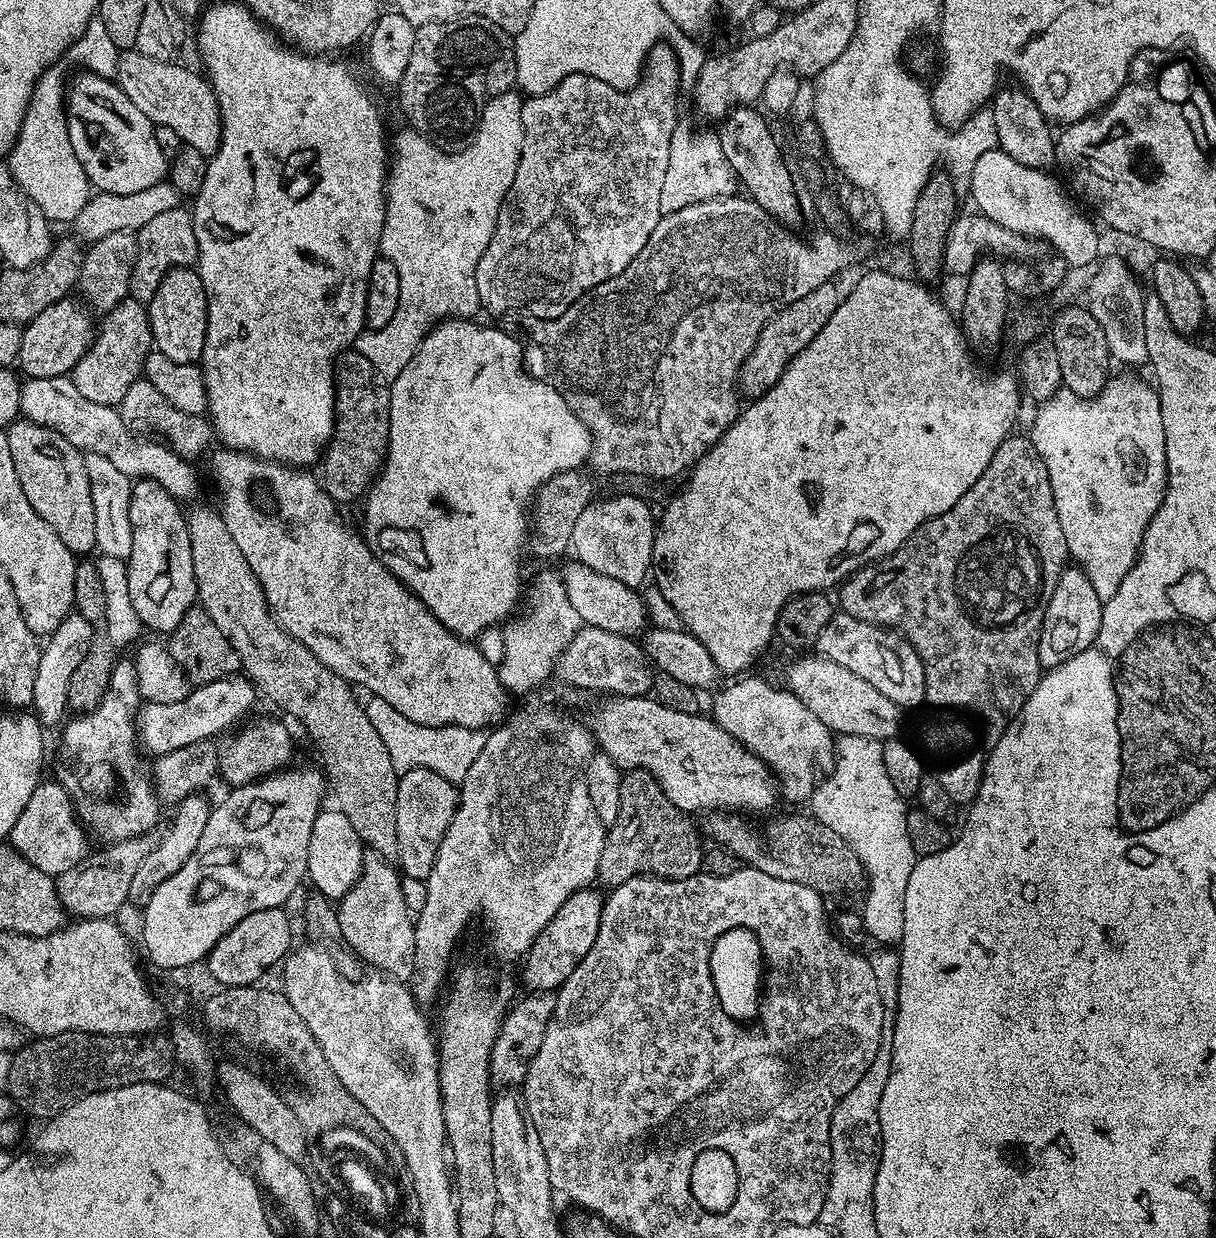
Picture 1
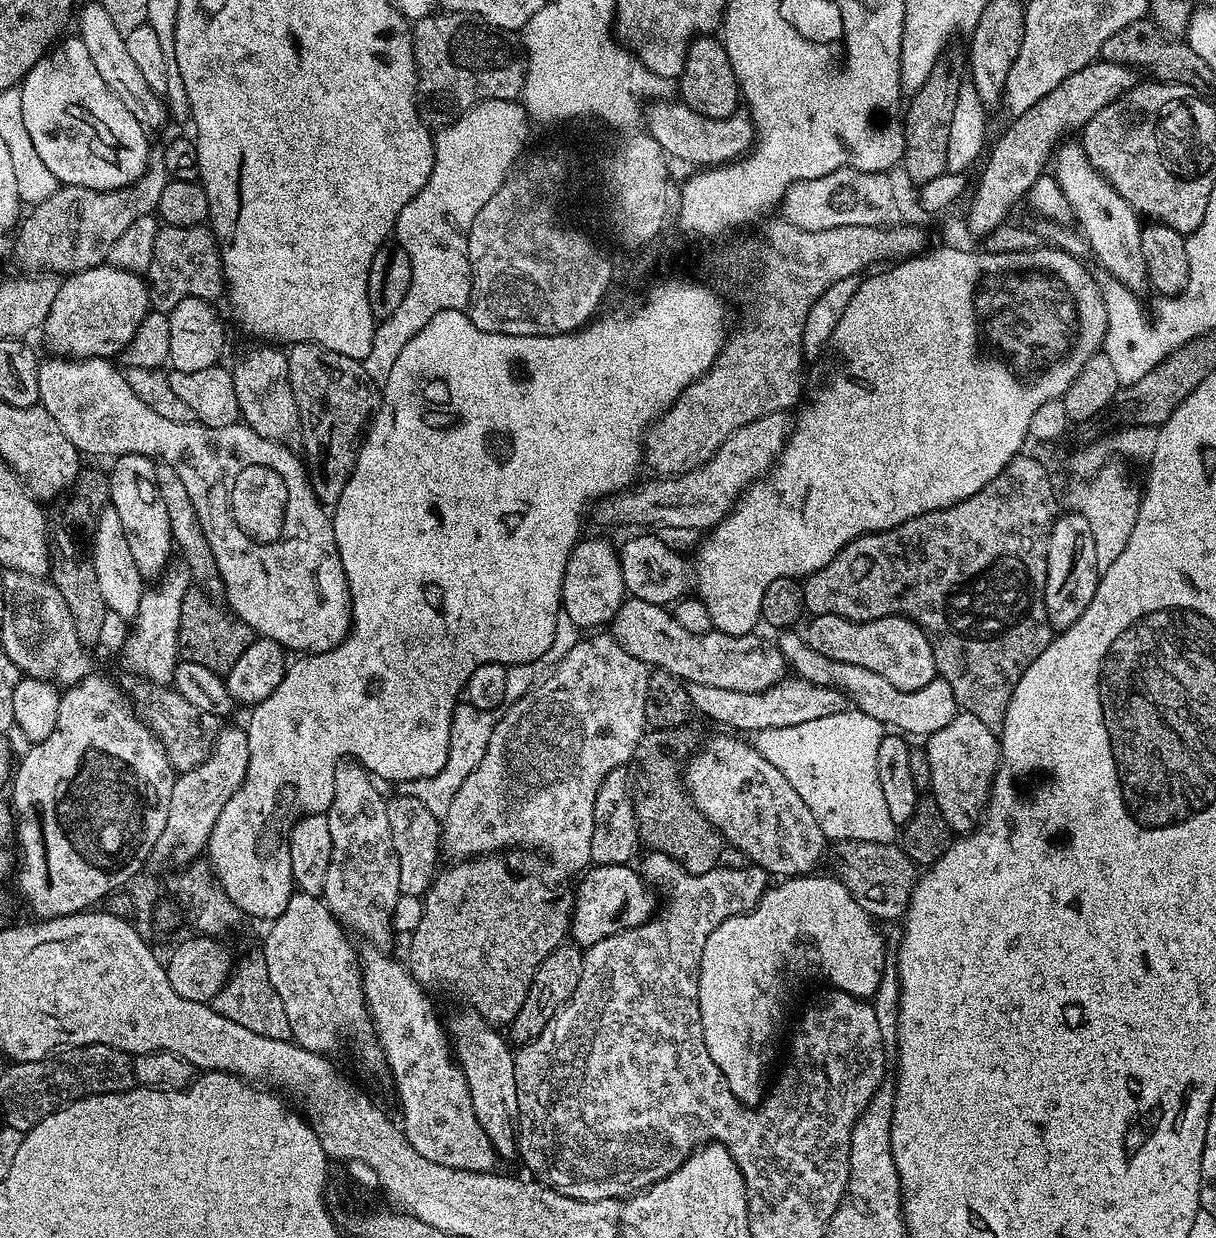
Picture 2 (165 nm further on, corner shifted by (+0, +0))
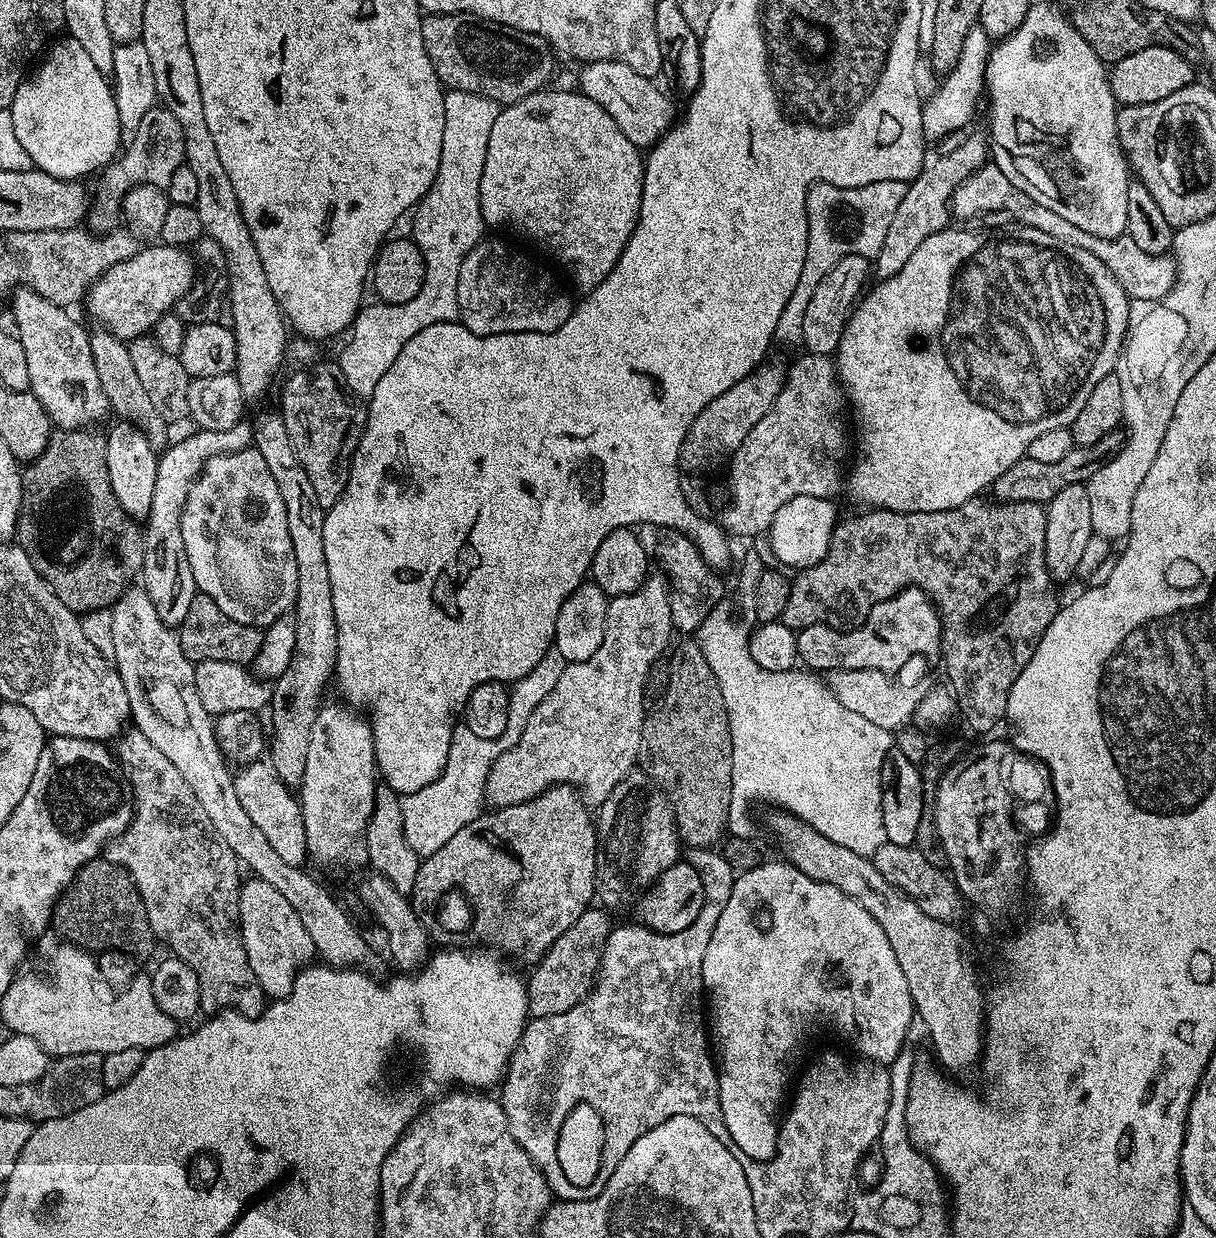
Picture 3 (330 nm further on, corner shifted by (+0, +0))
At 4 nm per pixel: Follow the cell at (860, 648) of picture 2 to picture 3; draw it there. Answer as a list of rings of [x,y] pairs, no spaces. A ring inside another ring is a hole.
[[[907,588],[894,598],[886,598],[886,602],[878,602],[874,610],[865,618],[864,623],[856,625],[854,628],[841,630],[832,628],[829,624],[815,624],[809,628],[801,628],[795,633],[796,655],[799,663],[805,669],[815,670],[820,674],[827,674],[836,671],[838,668],[846,670],[882,670],[883,672],[895,672],[910,658],[915,656],[935,657],[940,652],[940,613],[930,596],[921,588]]]

